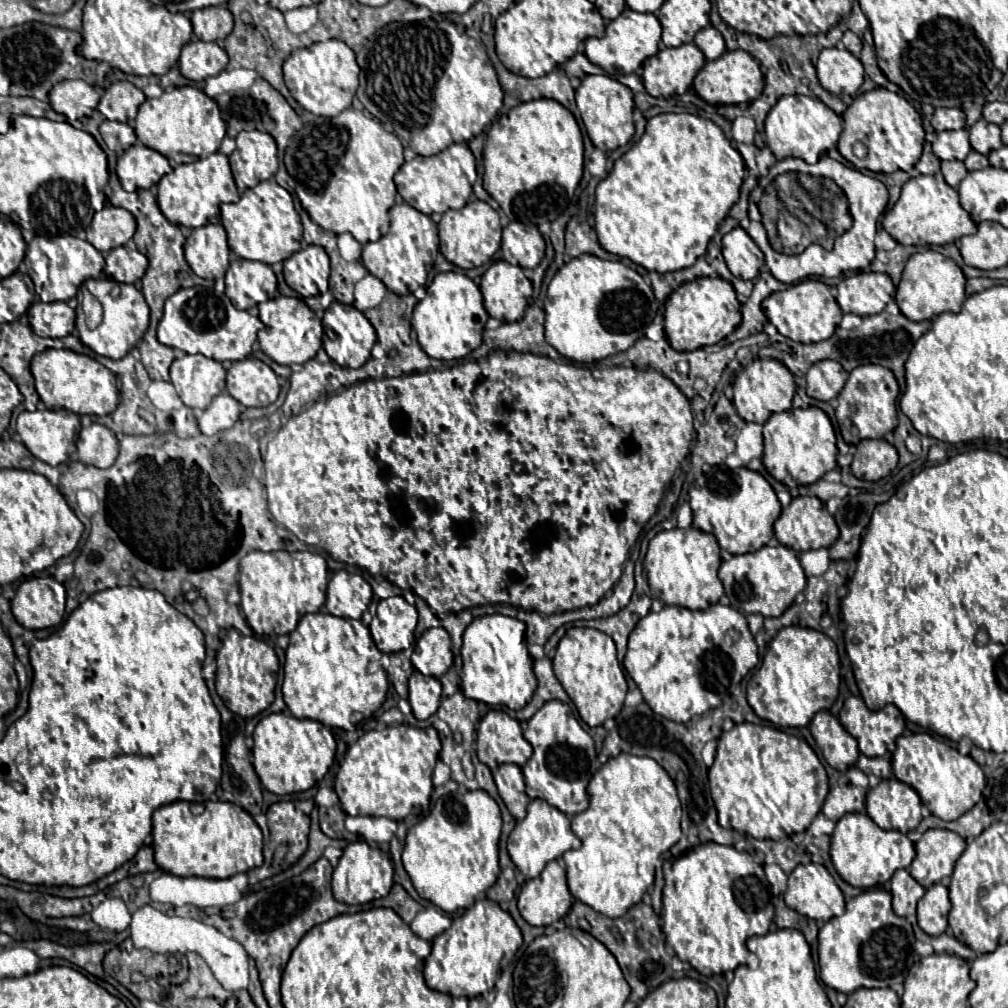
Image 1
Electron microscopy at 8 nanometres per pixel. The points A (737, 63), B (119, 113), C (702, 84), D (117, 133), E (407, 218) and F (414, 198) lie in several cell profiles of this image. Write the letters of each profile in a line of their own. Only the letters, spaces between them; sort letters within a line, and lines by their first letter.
A C
B
D
E
F

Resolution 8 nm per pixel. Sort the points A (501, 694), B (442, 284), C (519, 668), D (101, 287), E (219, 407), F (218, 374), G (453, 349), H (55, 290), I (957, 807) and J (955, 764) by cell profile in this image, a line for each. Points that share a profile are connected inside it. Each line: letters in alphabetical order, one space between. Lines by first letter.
A C
B G
D
E
F
H
I J

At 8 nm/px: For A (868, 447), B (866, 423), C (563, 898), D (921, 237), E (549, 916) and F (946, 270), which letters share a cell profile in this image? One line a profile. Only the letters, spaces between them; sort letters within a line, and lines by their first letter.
A
B
C E
D
F

